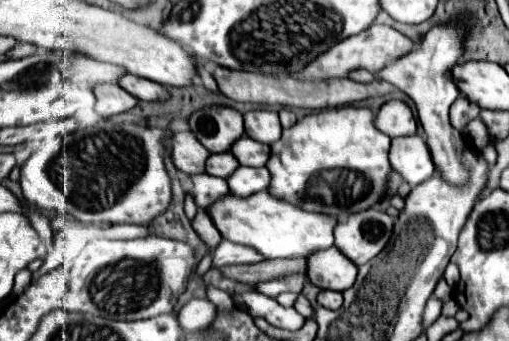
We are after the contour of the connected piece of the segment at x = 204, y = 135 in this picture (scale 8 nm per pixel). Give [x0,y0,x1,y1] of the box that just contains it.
[189,105,245,153]

